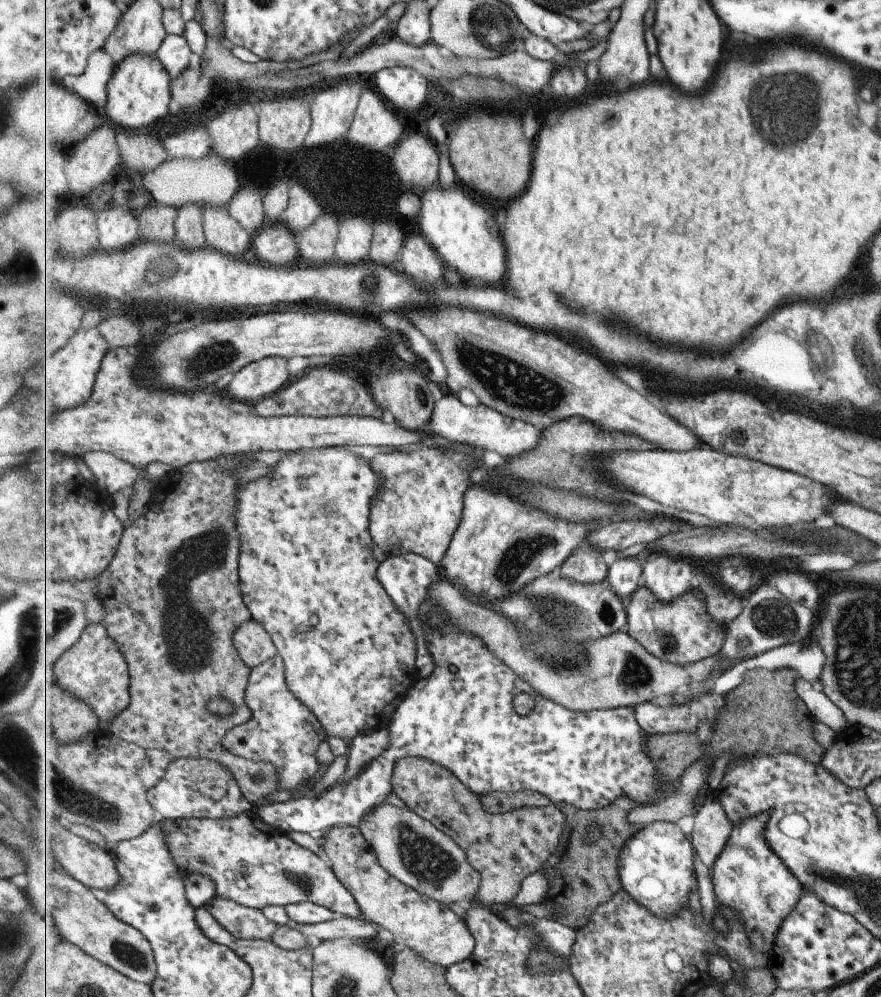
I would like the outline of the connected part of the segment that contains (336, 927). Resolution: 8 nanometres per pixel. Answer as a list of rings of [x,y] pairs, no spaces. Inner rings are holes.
[[[337,914],[333,920],[317,924],[296,924],[290,921],[288,925],[299,930],[311,946],[320,947],[325,941],[337,939],[373,940],[379,936],[379,925],[362,917]]]

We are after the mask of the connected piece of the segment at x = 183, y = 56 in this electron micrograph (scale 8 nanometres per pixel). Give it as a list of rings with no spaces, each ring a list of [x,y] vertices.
[[[168,35],[157,53],[163,66],[169,70],[172,80],[179,78],[181,72],[189,70],[191,56],[193,56],[193,50],[187,44],[187,39],[179,35]]]

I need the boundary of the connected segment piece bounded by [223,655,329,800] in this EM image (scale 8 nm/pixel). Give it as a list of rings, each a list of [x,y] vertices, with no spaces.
[[[281,655],[252,668],[246,706],[253,712],[253,716],[243,725],[226,729],[223,738],[225,748],[255,762],[275,764],[279,776],[279,790],[295,790],[293,800],[305,798],[305,793],[302,793],[300,788],[305,782],[309,782],[315,772],[323,769],[315,754],[319,744],[328,740],[329,736],[313,710],[309,710],[301,700],[297,700],[287,686],[286,665]]]

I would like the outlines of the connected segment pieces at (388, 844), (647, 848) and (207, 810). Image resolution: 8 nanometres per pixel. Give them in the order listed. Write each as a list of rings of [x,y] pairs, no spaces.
[[[385,803],[383,806],[375,808],[373,812],[365,814],[358,827],[363,836],[367,837],[367,842],[373,846],[383,868],[391,873],[391,876],[399,878],[405,885],[415,888],[417,892],[421,892],[441,904],[447,904],[447,906],[458,904],[468,907],[479,900],[479,888],[482,884],[481,873],[473,868],[462,845],[454,837],[443,832],[438,825],[434,825],[411,809]]]
[[[657,821],[640,829],[621,850],[619,876],[625,892],[653,914],[669,918],[688,905],[689,893],[698,890],[693,866],[694,845],[683,830],[671,821]]]
[[[194,754],[191,759],[176,758],[162,774],[161,784],[152,788],[148,795],[160,819],[221,820],[221,818],[237,818],[241,814],[251,814],[256,811],[254,805],[244,796],[233,774],[218,762],[201,759]]]

